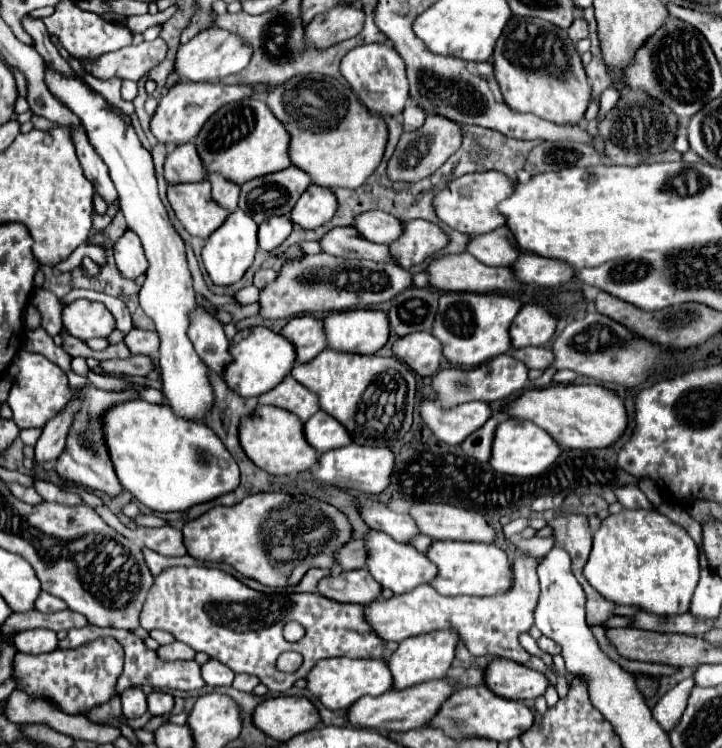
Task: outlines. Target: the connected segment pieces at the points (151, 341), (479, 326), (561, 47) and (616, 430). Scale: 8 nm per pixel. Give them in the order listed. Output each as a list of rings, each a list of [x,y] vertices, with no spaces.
[[[133,328],[125,336],[125,344],[131,350],[131,354],[145,354],[145,356],[155,356],[159,350],[159,336],[155,330],[141,330]]]
[[[447,292],[439,298],[433,336],[443,344],[443,356],[453,366],[479,366],[511,348],[509,326],[521,310],[521,300],[511,294]]]
[[[513,16],[495,44],[493,64],[503,100],[511,110],[529,112],[561,126],[573,126],[583,120],[591,100],[591,86],[567,30],[539,18]]]
[[[551,384],[547,388],[527,390],[509,408],[507,416],[531,420],[547,430],[563,450],[595,450],[615,444],[627,428],[627,410],[623,400],[597,384]]]

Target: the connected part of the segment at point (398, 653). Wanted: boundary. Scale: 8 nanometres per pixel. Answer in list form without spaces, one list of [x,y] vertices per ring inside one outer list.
[[[435,630],[433,634],[419,634],[417,638],[407,638],[405,642],[401,642],[399,648],[393,652],[393,656],[389,658],[395,690],[443,678],[455,658],[457,642],[459,642],[457,634],[449,634],[449,630]]]

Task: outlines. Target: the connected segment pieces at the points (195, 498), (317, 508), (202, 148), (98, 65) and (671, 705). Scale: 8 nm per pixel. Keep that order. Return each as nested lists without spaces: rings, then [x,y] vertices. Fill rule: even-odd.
[[[145,400],[123,402],[107,410],[103,424],[105,424],[105,440],[121,486],[129,490],[141,504],[149,506],[155,512],[185,512],[191,506],[209,502],[237,488],[239,482],[237,462],[231,458],[223,442],[215,436],[215,432],[201,422],[189,422],[175,416],[167,404],[155,406]]]
[[[283,492],[251,494],[235,506],[211,508],[203,516],[185,522],[183,526],[183,542],[189,556],[201,562],[225,562],[245,578],[253,578],[265,586],[275,586],[275,588],[297,586],[305,576],[305,572],[311,568],[331,568],[335,564],[333,562],[335,550],[339,550],[345,542],[349,542],[349,536],[351,536],[351,526],[341,510],[317,502],[311,496],[291,496]],[[317,530],[319,530],[319,546],[301,546],[301,544],[309,544],[307,540]]]
[[[259,98],[225,104],[219,108],[197,134],[197,152],[207,172],[221,172],[235,184],[265,176],[287,168],[289,162],[289,132],[273,116],[269,106]]]
[[[157,38],[153,42],[141,42],[139,46],[127,46],[117,52],[101,54],[97,62],[79,62],[83,70],[99,80],[111,78],[127,78],[139,80],[145,76],[153,66],[157,66],[167,54],[167,44]]]
[[[693,676],[685,678],[683,682],[679,682],[673,690],[669,690],[665,696],[659,698],[659,702],[653,708],[653,718],[661,724],[661,728],[665,732],[669,732],[679,720],[681,714],[687,706],[687,698],[689,698],[689,688],[693,688]]]

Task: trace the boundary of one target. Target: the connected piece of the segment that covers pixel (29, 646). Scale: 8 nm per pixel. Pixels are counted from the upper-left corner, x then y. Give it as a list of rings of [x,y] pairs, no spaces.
[[[33,628],[19,632],[13,638],[13,644],[19,652],[25,654],[43,654],[43,652],[53,652],[57,648],[57,636],[53,630],[47,628]]]

